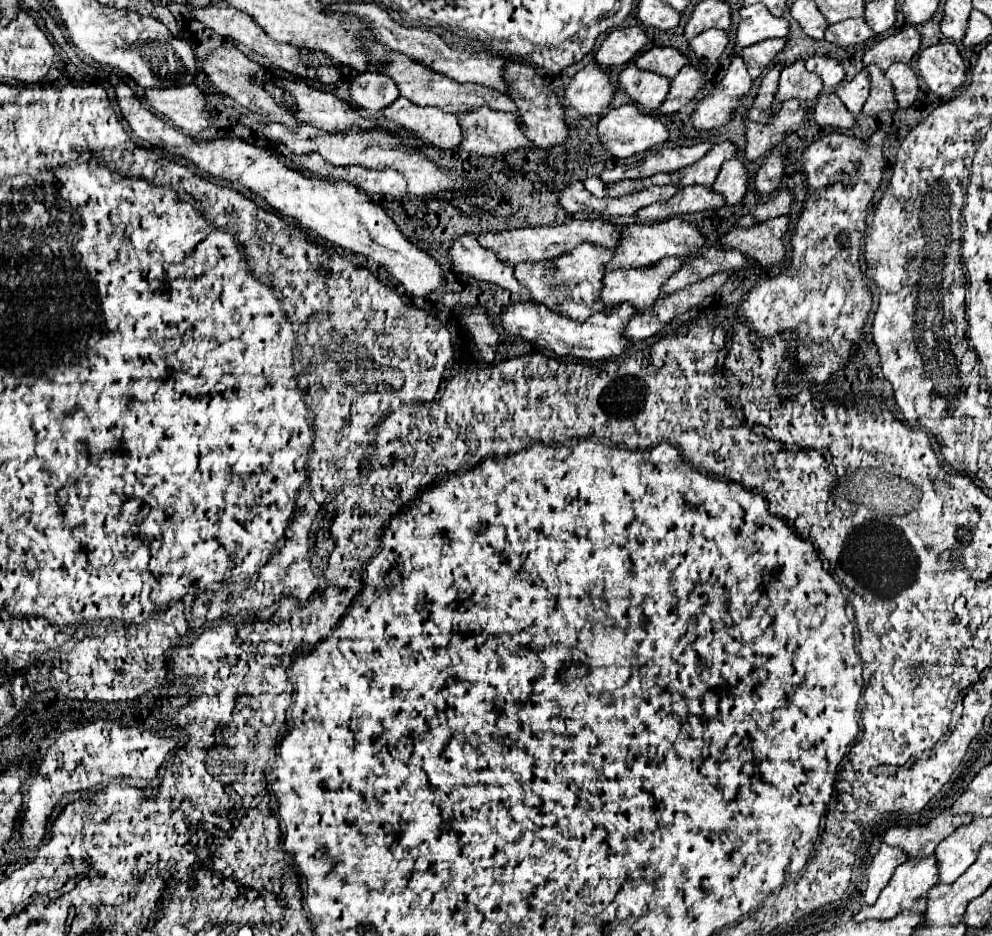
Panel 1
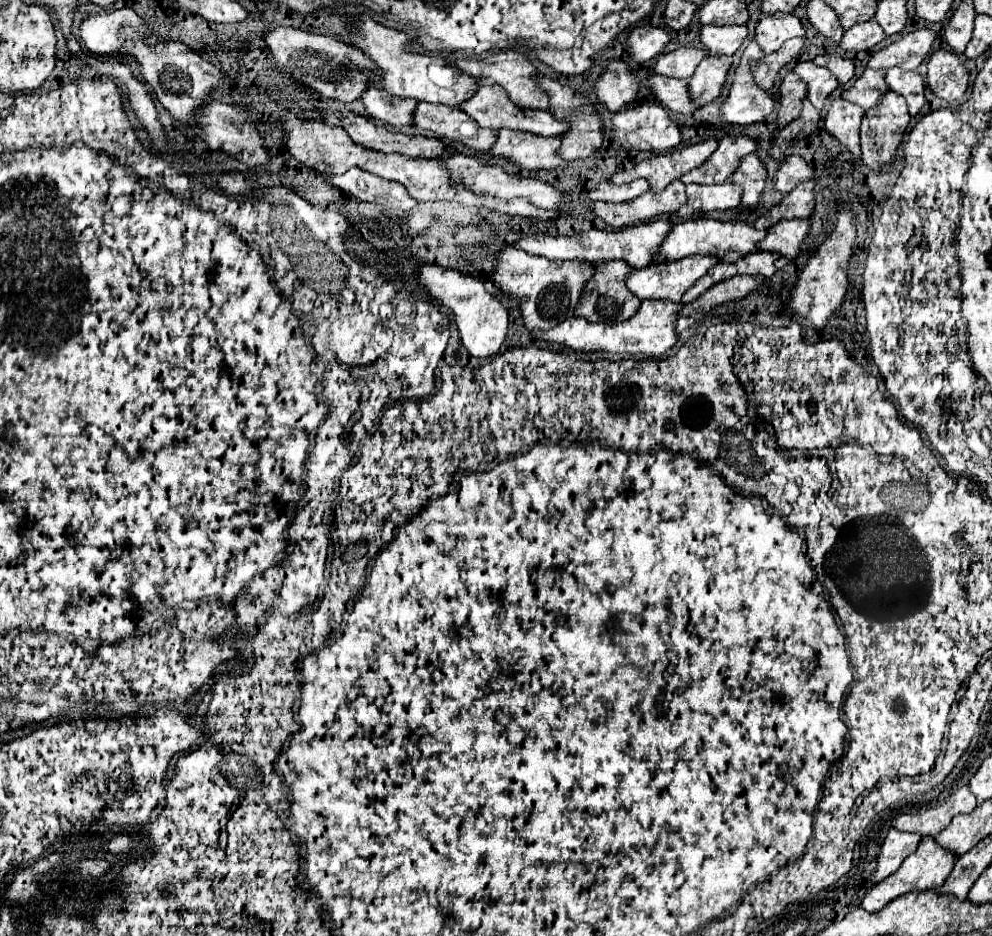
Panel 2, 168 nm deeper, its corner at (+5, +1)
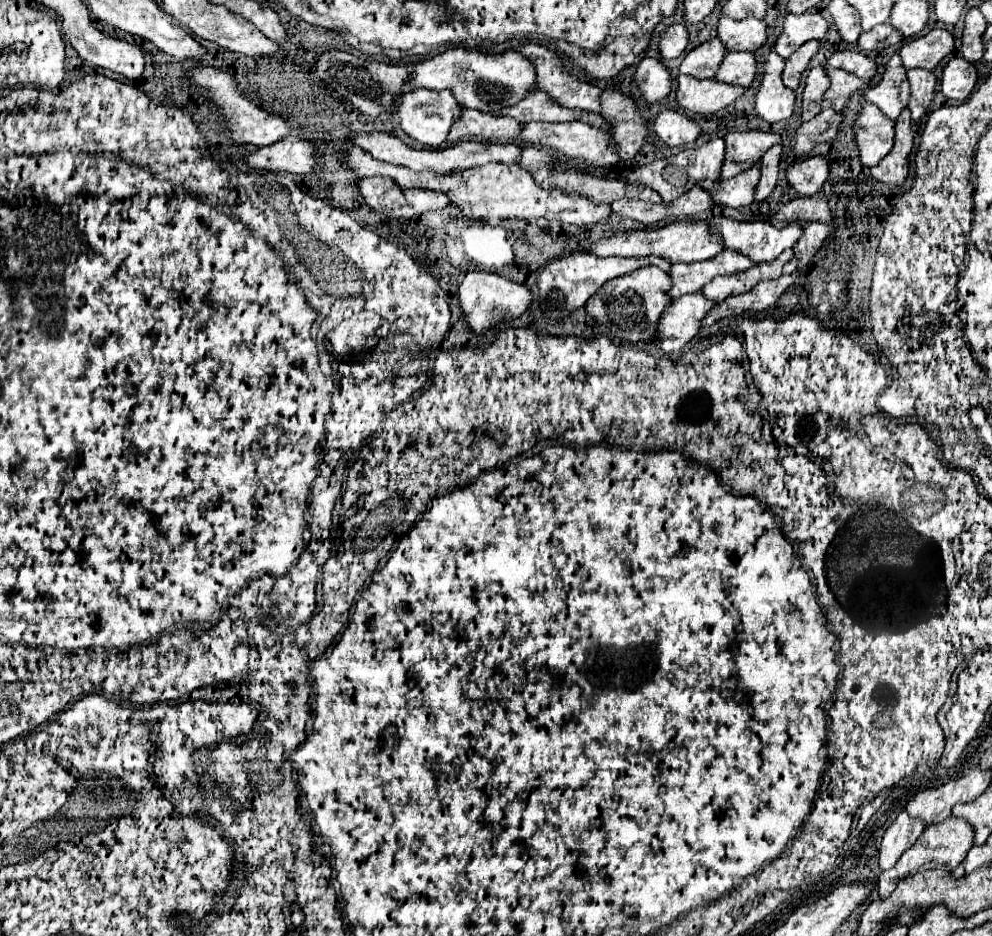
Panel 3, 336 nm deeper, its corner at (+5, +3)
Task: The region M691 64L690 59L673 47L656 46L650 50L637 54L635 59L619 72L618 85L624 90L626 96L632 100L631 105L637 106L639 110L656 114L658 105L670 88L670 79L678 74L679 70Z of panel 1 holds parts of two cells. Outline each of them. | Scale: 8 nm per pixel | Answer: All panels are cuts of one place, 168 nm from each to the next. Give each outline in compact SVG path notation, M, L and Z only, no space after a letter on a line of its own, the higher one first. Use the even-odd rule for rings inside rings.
M663 46L650 48L648 52L642 51L632 62L639 70L653 72L669 79L678 74L681 68L691 64L690 59L678 49Z
M633 62L627 65L619 72L619 88L622 88L626 96L632 100L631 105L644 112L656 114L658 105L661 105L668 93L670 79L653 72L639 70Z

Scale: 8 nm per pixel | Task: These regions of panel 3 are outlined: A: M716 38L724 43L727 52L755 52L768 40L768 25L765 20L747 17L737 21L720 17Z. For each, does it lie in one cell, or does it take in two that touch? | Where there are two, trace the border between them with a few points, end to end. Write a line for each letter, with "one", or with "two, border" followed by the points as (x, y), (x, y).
A: one

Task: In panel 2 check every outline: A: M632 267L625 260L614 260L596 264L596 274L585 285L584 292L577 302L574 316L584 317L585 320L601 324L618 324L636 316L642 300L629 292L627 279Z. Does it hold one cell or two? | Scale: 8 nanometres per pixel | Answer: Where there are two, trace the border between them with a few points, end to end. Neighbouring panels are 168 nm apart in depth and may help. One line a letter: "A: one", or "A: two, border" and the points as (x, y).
A: one

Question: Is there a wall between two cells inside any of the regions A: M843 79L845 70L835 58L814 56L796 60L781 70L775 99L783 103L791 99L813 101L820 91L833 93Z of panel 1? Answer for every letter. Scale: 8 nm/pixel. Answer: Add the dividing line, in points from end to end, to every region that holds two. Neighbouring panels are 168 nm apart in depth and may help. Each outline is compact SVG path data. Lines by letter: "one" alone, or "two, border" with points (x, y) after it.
A: two, border (805, 60), (804, 66), (820, 78), (823, 90)

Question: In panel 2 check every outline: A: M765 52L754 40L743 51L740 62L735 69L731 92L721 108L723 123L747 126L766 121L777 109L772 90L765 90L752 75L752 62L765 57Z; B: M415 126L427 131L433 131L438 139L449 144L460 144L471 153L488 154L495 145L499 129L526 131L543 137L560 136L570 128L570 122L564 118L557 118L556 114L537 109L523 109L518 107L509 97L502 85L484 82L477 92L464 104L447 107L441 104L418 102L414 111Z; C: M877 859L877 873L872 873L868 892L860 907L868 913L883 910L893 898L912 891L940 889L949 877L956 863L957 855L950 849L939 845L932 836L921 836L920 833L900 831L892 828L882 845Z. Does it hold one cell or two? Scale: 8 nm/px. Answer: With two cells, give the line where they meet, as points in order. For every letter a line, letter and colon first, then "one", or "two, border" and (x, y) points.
A: one
B: two, border (459, 107), (480, 126), (497, 130)
C: two, border (922, 836), (916, 849), (900, 863), (896, 870), (876, 882), (868, 890)

